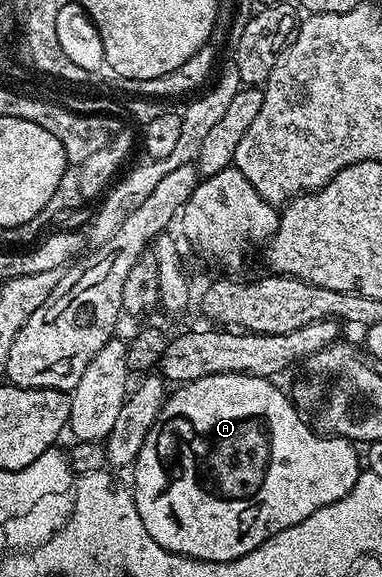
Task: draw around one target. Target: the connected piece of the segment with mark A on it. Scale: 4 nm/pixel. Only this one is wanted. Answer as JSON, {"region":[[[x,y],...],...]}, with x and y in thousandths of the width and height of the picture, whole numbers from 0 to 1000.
{"region":[[[571,646],[471,666],[461,672],[469,674],[461,681],[458,676],[440,679],[437,693],[427,697],[414,723],[403,724],[395,745],[380,754],[380,768],[369,768],[369,782],[348,808],[353,818],[348,860],[359,893],[369,893],[369,906],[380,906],[380,920],[390,920],[390,927],[411,934],[421,948],[529,972],[618,972],[631,969],[631,962],[652,962],[652,955],[683,948],[694,934],[746,920],[746,913],[767,913],[788,906],[788,899],[809,899],[819,886],[848,882],[861,872],[893,865],[929,842],[945,818],[942,780],[937,785],[929,780],[937,776],[898,757],[861,757],[822,742],[814,745],[783,724],[791,721],[785,711],[772,707],[770,695],[743,676],[738,681],[720,666],[717,659],[665,653],[649,646]]]}

